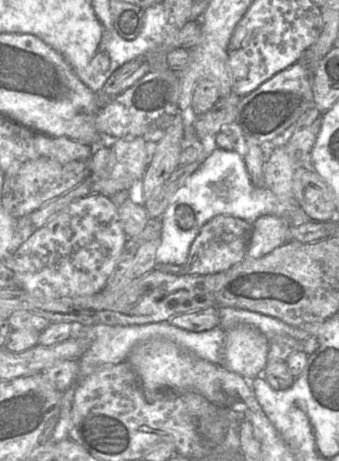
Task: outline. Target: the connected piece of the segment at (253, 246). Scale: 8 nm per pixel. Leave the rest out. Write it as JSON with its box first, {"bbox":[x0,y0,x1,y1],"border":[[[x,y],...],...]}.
{"bbox":[246,215,291,258],"border":[[[263,215],[252,224],[246,257],[261,258],[290,240],[291,222],[274,215]]]}

